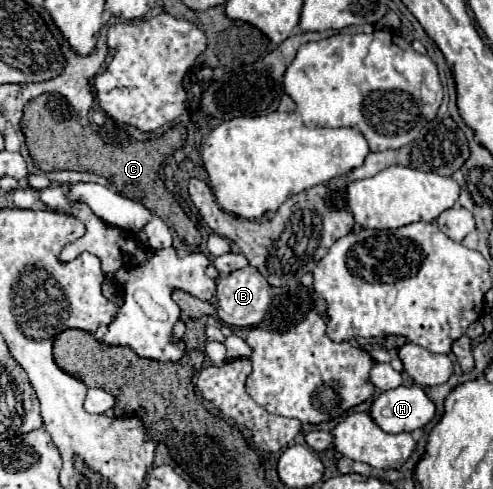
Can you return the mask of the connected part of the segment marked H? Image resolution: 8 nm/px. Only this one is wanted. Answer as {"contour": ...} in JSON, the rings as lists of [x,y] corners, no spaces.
{"contour":[[[396,387],[380,393],[370,409],[372,419],[386,433],[414,431],[428,425],[436,415],[436,405],[422,387]]]}

